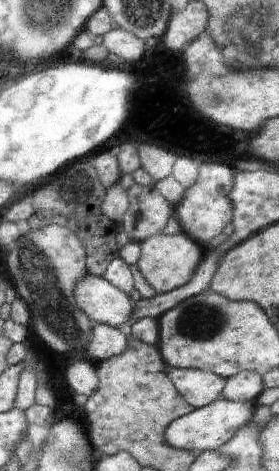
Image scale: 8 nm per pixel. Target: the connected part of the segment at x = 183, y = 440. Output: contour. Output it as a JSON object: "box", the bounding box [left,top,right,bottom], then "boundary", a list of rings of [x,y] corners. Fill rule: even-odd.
{"box":[164,397,255,454],"boundary":[[[220,397],[212,403],[201,408],[195,408],[194,411],[172,421],[164,431],[164,439],[174,449],[196,451],[197,454],[216,449],[216,447],[221,447],[230,441],[242,427],[249,424],[255,408],[254,401],[230,401],[230,399]]]}

